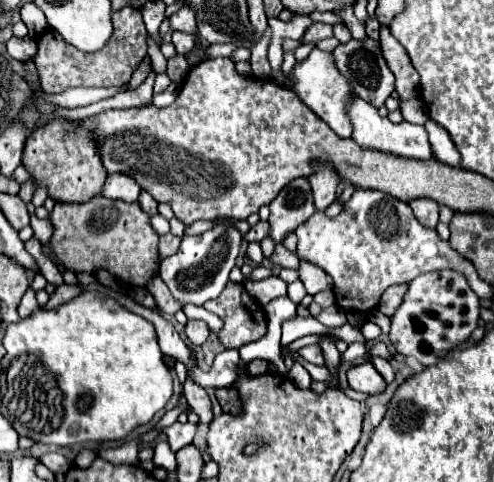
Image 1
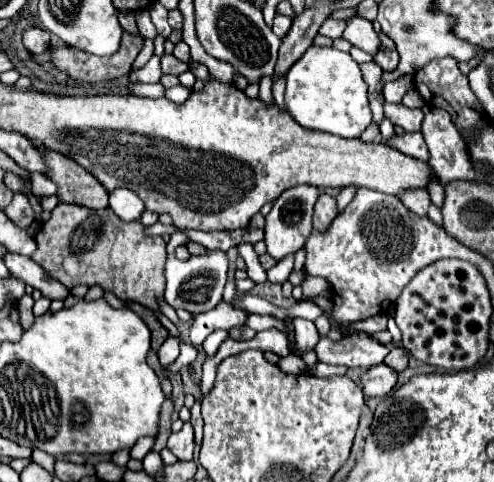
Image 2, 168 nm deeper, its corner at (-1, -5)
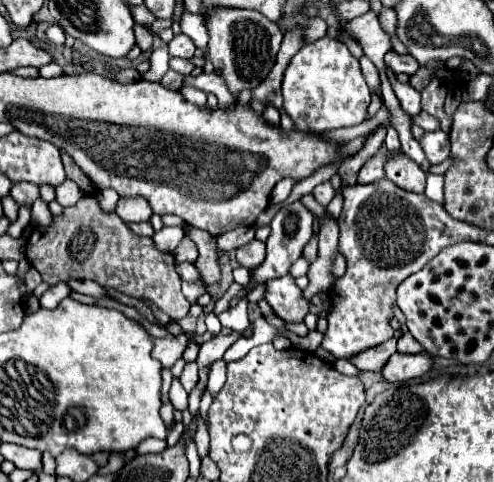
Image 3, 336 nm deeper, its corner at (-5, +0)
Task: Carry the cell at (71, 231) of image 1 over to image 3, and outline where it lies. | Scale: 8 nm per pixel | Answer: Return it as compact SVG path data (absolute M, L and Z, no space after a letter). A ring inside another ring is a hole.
M95 197L79 199L73 207L67 207L63 215L53 217L49 227L33 227L25 255L49 285L67 279L93 279L103 287L151 301L175 321L189 313L191 303L181 293L175 257L157 251L149 237L133 235L117 213L103 213Z

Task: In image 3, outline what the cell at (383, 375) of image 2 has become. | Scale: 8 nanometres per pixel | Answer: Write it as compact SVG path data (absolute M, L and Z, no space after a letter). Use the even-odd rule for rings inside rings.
M427 351L415 355L395 353L383 367L381 375L387 381L409 381L409 379L423 377L431 367L433 367L433 357Z

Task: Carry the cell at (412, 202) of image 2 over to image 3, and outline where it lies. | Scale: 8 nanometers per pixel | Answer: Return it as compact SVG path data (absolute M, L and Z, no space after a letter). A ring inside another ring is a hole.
M393 151L389 155L385 163L385 177L407 191L413 191L413 193L425 191L427 173L413 159L409 159L403 151Z

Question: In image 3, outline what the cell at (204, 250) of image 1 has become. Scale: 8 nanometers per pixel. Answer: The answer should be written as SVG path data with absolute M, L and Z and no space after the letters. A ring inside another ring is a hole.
M177 263L177 273L185 281L201 281L201 275L193 263Z

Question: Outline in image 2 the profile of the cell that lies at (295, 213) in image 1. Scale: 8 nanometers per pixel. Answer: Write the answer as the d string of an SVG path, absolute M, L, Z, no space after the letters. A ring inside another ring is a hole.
M299 185L291 188L291 190L285 190L273 202L273 208L265 218L265 244L267 244L267 252L275 260L281 260L287 254L297 252L297 250L303 248L303 244L305 244L305 240L307 240L307 236L309 236L309 232L313 228L311 216L313 216L314 205L319 195L320 192L317 187Z

